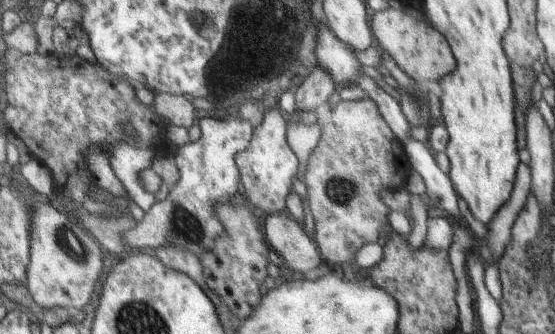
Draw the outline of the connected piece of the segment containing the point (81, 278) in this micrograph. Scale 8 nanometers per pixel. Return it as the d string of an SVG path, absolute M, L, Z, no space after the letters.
M33 202L33 231L31 231L31 261L27 267L26 287L32 299L45 309L64 307L73 313L73 309L83 309L92 301L95 291L95 281L89 277L89 267L83 261L75 261L59 243L57 235L57 221L69 219L67 215L59 213L53 205Z

